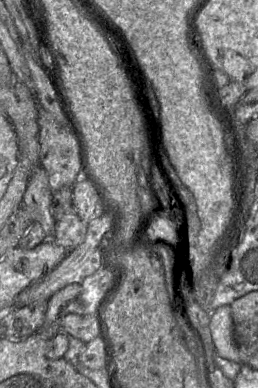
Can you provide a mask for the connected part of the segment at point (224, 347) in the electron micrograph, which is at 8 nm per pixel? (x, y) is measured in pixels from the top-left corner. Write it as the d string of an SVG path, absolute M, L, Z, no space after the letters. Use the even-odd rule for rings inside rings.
M230 305L217 307L211 314L210 331L217 354L221 358L241 364L239 350L234 338Z

